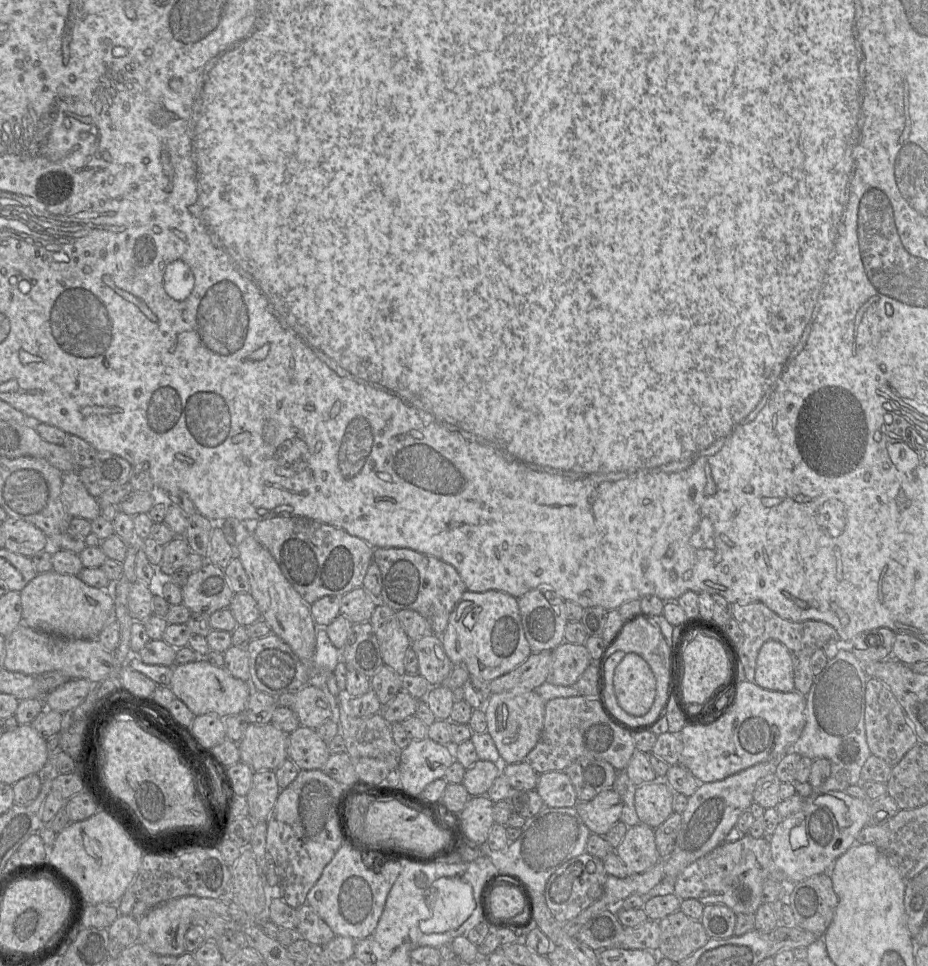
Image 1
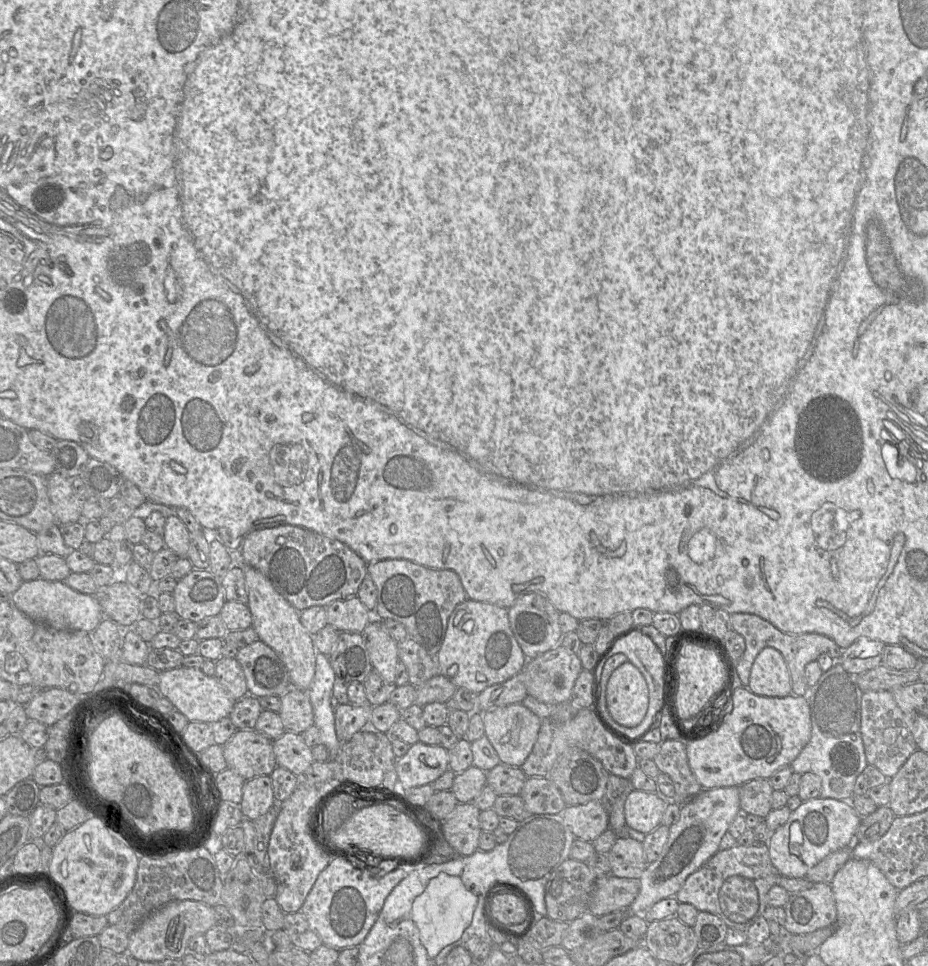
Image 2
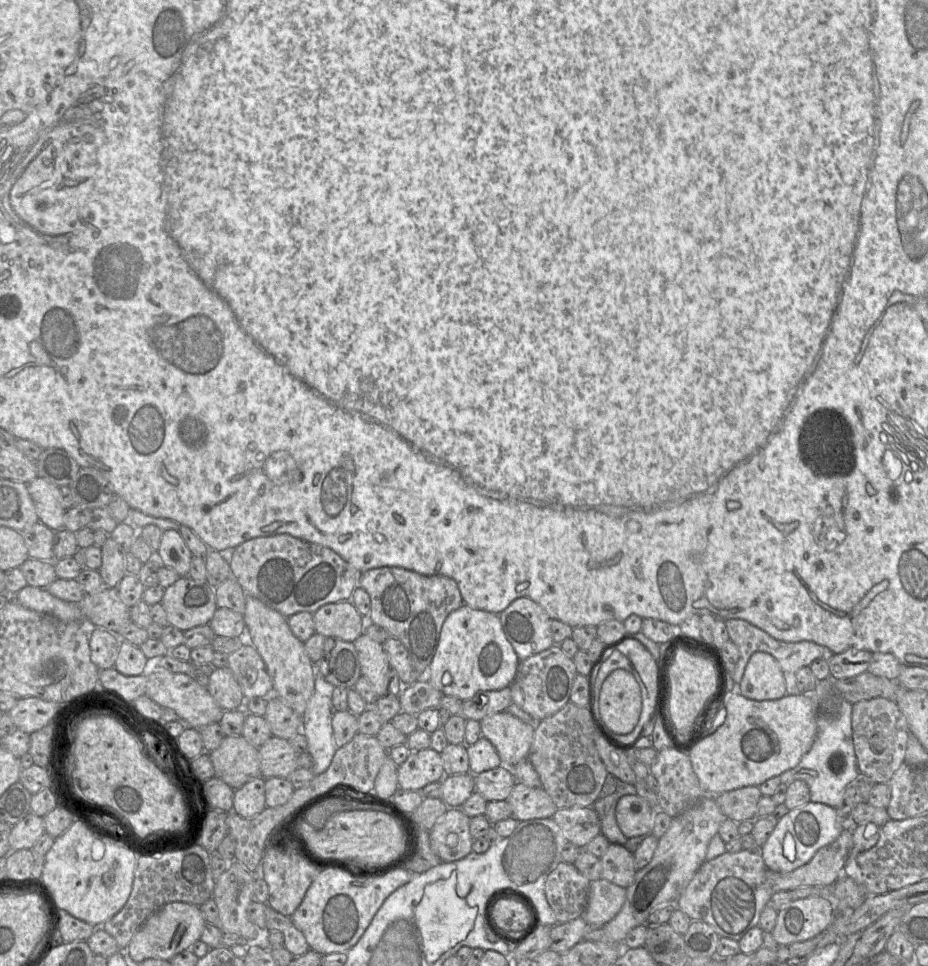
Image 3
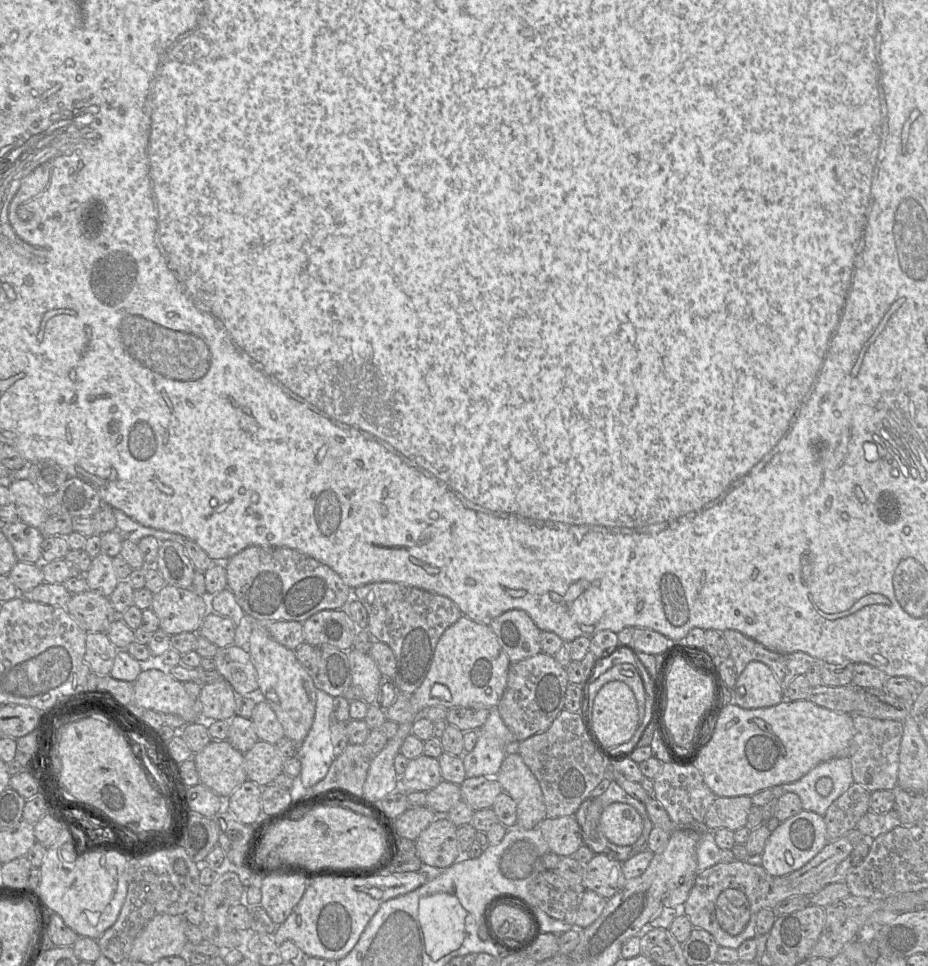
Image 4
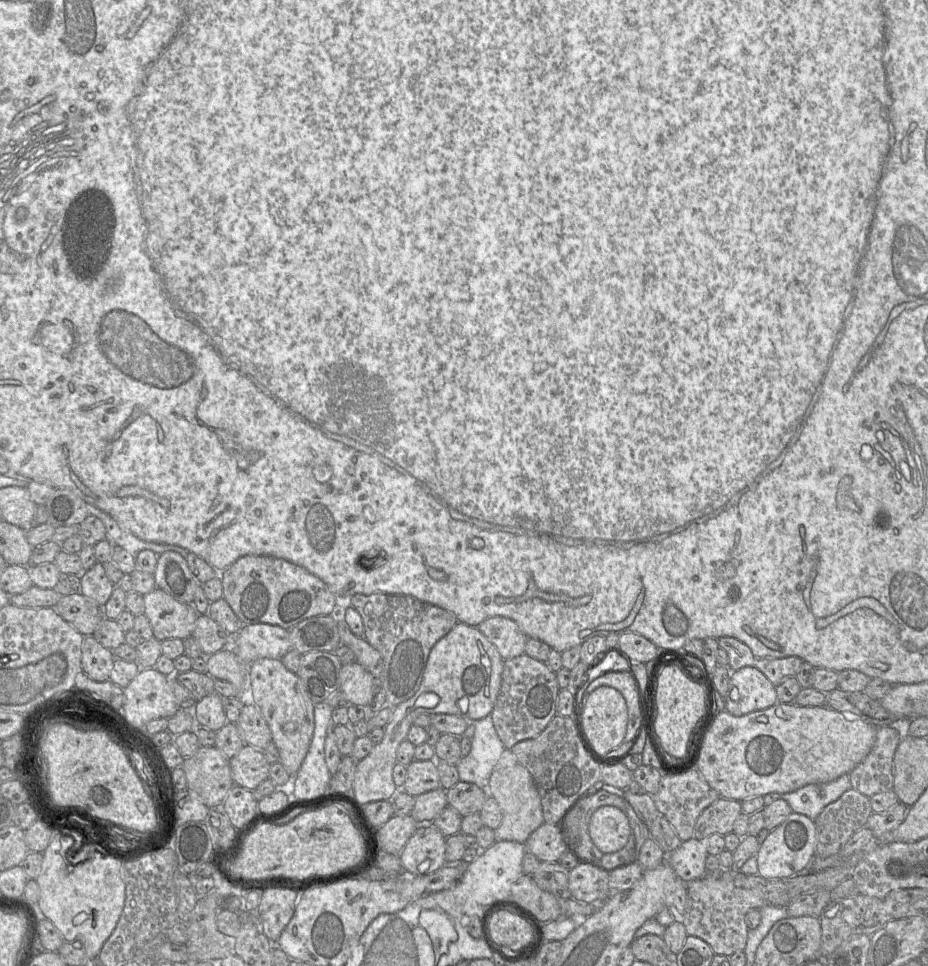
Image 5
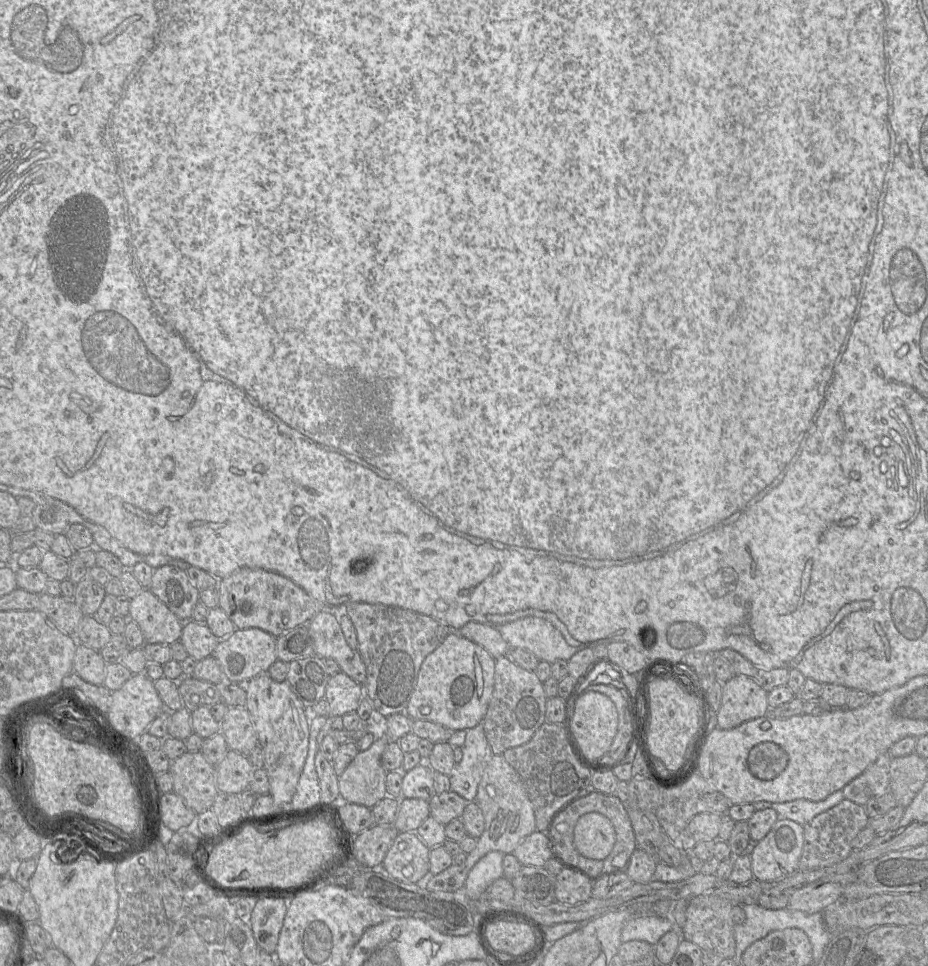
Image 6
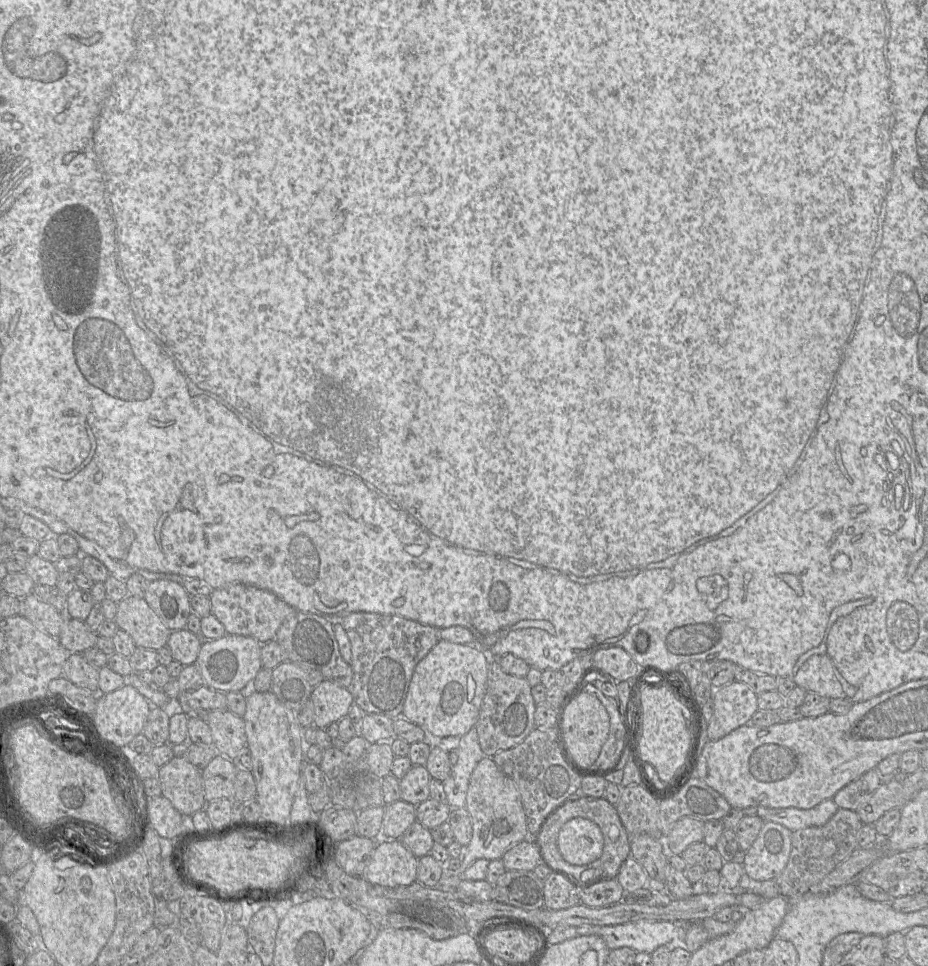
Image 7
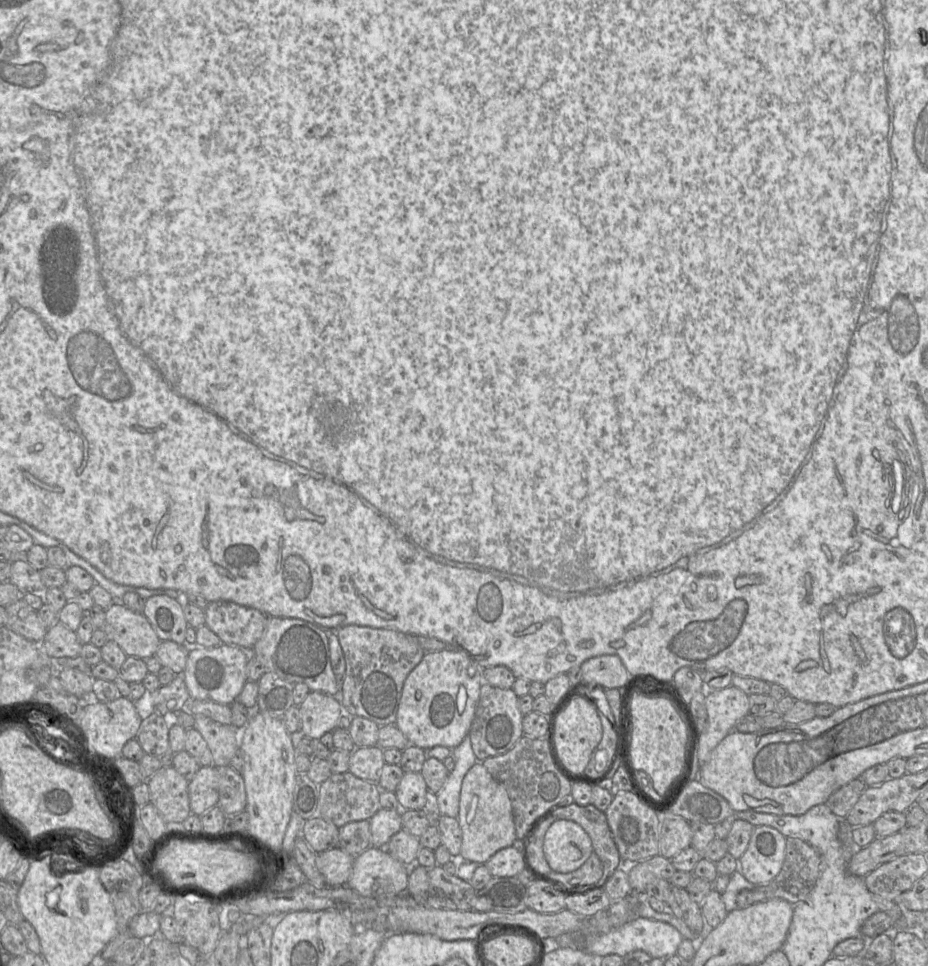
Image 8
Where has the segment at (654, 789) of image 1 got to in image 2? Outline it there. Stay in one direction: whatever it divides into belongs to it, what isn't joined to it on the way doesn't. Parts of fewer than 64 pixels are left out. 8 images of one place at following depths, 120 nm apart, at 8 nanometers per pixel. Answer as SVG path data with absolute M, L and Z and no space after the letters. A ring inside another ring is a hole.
M633 789L624 803L625 822L647 835L661 825L667 805L668 800L657 792Z

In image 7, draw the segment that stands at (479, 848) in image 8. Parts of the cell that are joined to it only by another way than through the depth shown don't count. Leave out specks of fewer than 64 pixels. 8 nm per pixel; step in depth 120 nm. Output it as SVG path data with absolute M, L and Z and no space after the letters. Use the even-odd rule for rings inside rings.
M484 757L473 770L466 795L465 808L472 821L472 838L464 848L464 856L456 870L445 868L435 888L443 892L454 892L461 881L461 875L478 859L495 860L514 845L529 838L527 818L519 791L494 762L492 757Z

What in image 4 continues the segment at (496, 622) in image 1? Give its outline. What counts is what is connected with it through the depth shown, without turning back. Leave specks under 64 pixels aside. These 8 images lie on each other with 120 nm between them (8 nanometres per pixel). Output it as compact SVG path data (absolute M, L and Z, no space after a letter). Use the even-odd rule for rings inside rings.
M462 615L441 635L430 669L420 687L410 695L413 715L438 706L488 708L497 707L508 680L511 662L490 627Z

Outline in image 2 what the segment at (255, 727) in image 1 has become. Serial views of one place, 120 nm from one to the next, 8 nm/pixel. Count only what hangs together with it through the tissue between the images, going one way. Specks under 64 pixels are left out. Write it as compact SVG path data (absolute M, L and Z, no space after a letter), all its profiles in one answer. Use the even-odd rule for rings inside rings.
M238 730L223 745L223 754L229 769L245 780L268 775L278 766L273 741L254 730Z

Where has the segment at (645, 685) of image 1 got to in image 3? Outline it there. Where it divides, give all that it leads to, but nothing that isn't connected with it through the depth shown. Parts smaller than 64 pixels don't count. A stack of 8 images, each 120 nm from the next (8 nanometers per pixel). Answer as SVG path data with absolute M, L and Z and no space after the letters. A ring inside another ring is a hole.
M612 671L604 680L599 695L600 719L596 721L605 735L628 734L639 721L642 710L640 686L632 672Z

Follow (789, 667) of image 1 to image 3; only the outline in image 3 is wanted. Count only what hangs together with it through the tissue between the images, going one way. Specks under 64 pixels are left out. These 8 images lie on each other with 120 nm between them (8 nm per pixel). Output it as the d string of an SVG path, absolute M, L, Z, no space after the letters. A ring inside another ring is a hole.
M754 652L737 691L756 701L776 700L787 695L785 678L779 662L767 652Z

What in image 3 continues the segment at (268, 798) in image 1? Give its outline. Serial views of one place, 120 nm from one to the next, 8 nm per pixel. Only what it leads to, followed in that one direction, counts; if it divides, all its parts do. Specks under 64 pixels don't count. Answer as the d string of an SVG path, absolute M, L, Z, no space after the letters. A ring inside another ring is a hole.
M264 777L255 778L234 790L232 812L243 818L252 818L265 808Z

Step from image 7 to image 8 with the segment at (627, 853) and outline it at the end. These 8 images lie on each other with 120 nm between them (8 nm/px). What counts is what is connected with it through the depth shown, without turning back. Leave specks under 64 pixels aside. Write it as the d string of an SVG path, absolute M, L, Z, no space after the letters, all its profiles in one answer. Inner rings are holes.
M572 803L567 807L557 810L541 825L540 829L544 829L542 837L544 837L546 830L553 822L561 819L571 820L579 824L589 835L594 852L587 861L575 871L558 874L552 870L549 875L551 877L550 880L564 889L589 886L601 880L608 881L615 871L623 866L623 861L613 840L605 813L597 809L593 804L580 806L576 803Z

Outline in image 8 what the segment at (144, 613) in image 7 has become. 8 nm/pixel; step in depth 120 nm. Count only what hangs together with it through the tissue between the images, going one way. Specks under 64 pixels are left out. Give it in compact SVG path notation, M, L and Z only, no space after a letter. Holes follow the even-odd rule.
M120 601L114 602L105 613L106 619L102 629L108 640L117 643L127 656L146 659L155 655L161 641L143 613L130 610Z

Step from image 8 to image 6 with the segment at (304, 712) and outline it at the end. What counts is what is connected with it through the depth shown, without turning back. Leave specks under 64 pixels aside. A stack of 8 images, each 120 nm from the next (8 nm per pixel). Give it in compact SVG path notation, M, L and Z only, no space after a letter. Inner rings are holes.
M342 671L336 673L327 683L324 698L329 704L329 717L356 711L363 696L361 684Z

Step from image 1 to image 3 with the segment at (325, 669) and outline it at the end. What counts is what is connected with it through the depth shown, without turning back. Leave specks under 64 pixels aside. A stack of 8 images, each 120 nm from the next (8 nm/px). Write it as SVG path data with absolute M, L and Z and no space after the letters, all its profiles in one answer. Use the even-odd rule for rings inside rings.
M316 666L314 691L302 715L302 732L307 738L308 752L312 756L312 771L319 775L326 771L338 747L333 738L332 693L334 686L326 681Z

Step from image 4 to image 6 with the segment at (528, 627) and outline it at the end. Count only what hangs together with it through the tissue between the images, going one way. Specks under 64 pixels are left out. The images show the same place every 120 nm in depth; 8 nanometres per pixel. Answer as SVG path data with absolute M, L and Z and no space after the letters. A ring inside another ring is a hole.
M468 622L457 632L482 646L495 659L505 656L510 648L498 629L488 624Z

